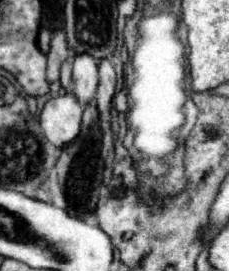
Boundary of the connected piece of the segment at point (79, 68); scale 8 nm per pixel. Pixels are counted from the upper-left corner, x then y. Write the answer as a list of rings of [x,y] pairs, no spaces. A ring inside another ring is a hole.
[[[91,55],[73,59],[73,95],[81,105],[93,105],[97,93],[97,61]]]

